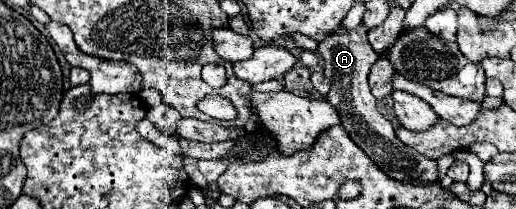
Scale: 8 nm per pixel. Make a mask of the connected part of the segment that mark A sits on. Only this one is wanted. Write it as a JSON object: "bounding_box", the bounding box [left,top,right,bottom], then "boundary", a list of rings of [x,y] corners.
{"bounding_box":[316,26,438,182],"boundary":[[[356,26],[354,30],[340,30],[326,36],[318,42],[316,52],[324,60],[324,76],[330,80],[328,100],[338,108],[338,116],[342,116],[340,124],[348,132],[348,136],[392,178],[396,180],[420,180],[420,182],[434,182],[438,180],[436,162],[414,152],[414,148],[402,144],[396,134],[394,126],[388,118],[378,112],[376,98],[368,88],[368,72],[372,64],[378,60],[378,54],[370,48],[366,40],[366,26]]]}

